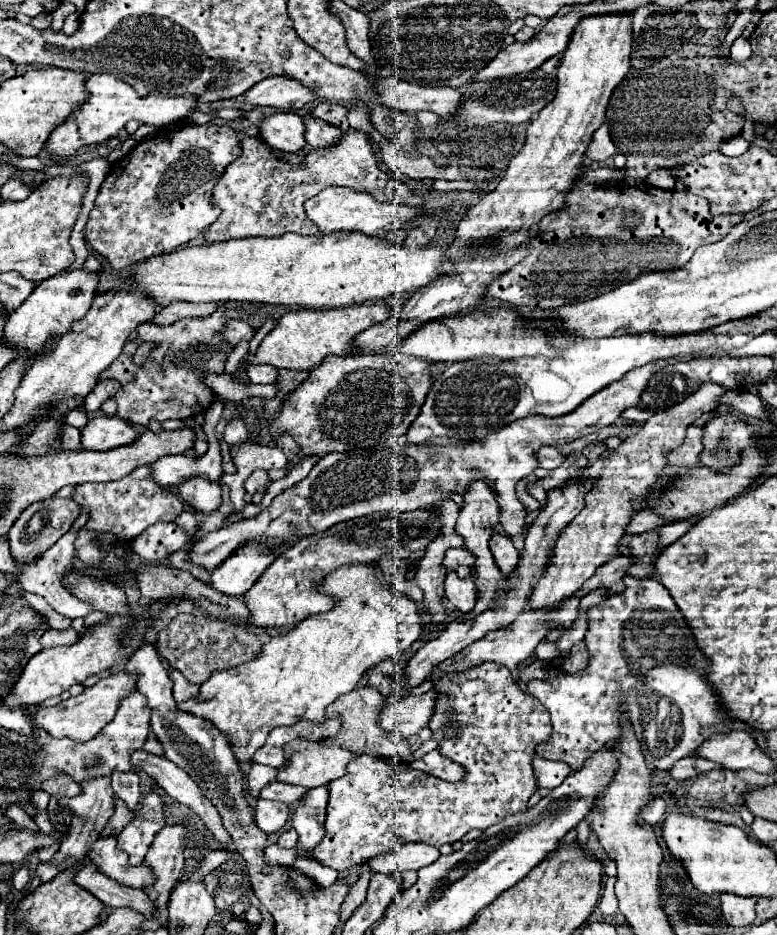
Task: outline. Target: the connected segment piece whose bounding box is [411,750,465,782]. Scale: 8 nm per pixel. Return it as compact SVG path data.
M437 750L427 752L421 760L413 760L411 768L427 772L427 774L447 780L447 782L457 782L459 778L465 776L465 770L459 764L453 764L449 758L441 756Z

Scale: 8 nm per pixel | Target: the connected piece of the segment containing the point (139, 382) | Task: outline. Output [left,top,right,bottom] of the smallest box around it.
[101,310,245,426]

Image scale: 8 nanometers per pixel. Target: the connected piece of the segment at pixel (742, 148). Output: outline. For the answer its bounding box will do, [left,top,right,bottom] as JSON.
[719,136,749,156]

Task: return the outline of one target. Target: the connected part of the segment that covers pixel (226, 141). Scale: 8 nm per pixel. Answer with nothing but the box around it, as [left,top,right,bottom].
[85,122,241,270]

